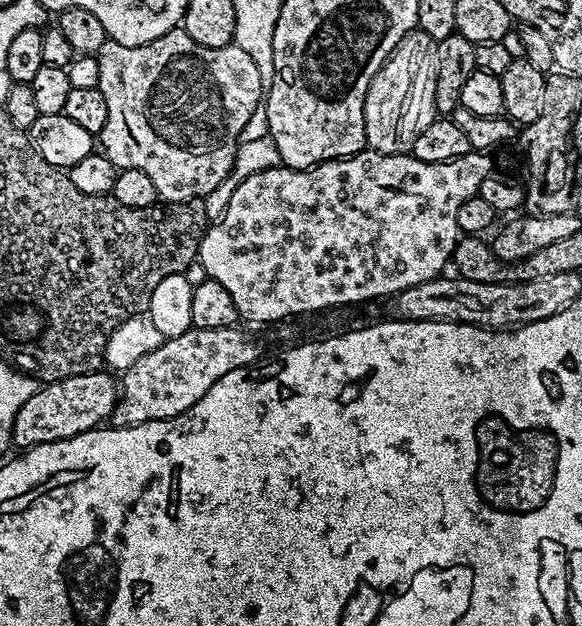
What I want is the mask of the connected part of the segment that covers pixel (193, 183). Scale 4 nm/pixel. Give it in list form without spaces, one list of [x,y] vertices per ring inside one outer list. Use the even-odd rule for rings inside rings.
[[[179,25],[168,33],[156,37],[156,41],[129,47],[113,41],[107,41],[96,56],[100,65],[100,81],[98,87],[108,101],[108,121],[104,125],[100,136],[101,150],[109,157],[115,167],[119,169],[140,169],[140,173],[148,173],[152,177],[152,185],[156,185],[159,200],[166,203],[185,203],[188,199],[200,199],[212,193],[216,185],[227,182],[231,178],[230,170],[238,152],[238,145],[242,138],[244,125],[248,125],[248,117],[252,117],[254,110],[264,99],[264,80],[260,77],[260,69],[256,69],[256,61],[247,53],[245,47],[221,47],[212,49],[208,45],[200,45],[188,37],[185,27]]]

